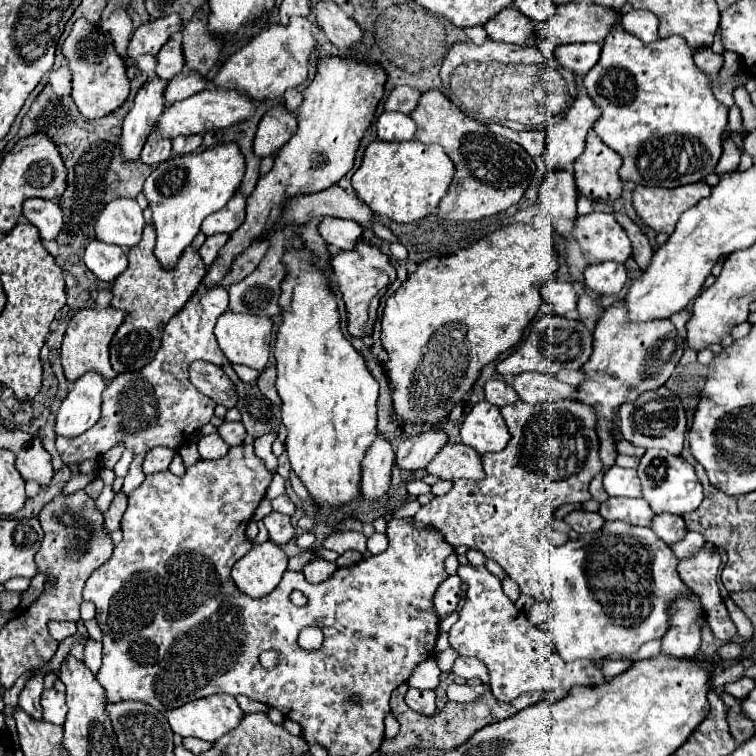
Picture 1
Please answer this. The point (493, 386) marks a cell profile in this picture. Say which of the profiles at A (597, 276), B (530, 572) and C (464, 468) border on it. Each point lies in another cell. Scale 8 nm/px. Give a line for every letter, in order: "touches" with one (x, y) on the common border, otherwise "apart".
A: apart
B: touches (509, 404)
C: apart

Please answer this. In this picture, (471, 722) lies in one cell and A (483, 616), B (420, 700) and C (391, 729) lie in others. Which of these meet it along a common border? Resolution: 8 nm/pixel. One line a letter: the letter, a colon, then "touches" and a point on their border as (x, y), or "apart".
A: touches (504, 701)
B: touches (413, 709)
C: touches (397, 723)

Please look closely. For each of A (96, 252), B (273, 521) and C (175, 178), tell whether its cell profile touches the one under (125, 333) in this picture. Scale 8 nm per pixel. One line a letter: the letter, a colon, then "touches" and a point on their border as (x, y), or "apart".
A: touches (125, 268)
B: apart
C: touches (157, 258)

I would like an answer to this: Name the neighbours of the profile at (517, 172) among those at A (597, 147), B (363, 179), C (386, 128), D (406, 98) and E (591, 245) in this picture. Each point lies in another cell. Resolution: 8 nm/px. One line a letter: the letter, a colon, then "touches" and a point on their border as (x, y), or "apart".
A: apart
B: touches (449, 159)
C: touches (415, 125)
D: touches (416, 105)
E: apart

